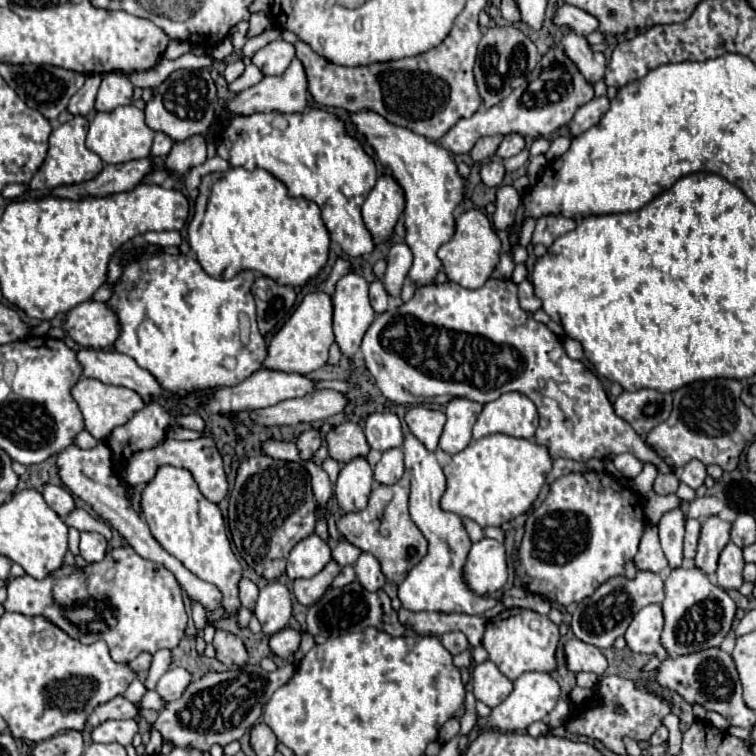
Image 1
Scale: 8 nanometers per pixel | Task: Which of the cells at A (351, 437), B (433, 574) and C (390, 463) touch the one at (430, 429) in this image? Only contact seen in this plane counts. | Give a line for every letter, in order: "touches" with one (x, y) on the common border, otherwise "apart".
A: apart
B: touches (422, 443)
C: apart

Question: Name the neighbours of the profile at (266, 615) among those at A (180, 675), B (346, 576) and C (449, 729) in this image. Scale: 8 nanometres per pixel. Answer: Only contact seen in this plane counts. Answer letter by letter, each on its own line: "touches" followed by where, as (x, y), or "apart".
A: apart
B: apart
C: apart

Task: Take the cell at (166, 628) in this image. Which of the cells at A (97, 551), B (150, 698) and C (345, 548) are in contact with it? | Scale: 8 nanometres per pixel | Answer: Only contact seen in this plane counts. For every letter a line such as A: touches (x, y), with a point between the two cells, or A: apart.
A: touches (100, 560)
B: apart
C: apart

